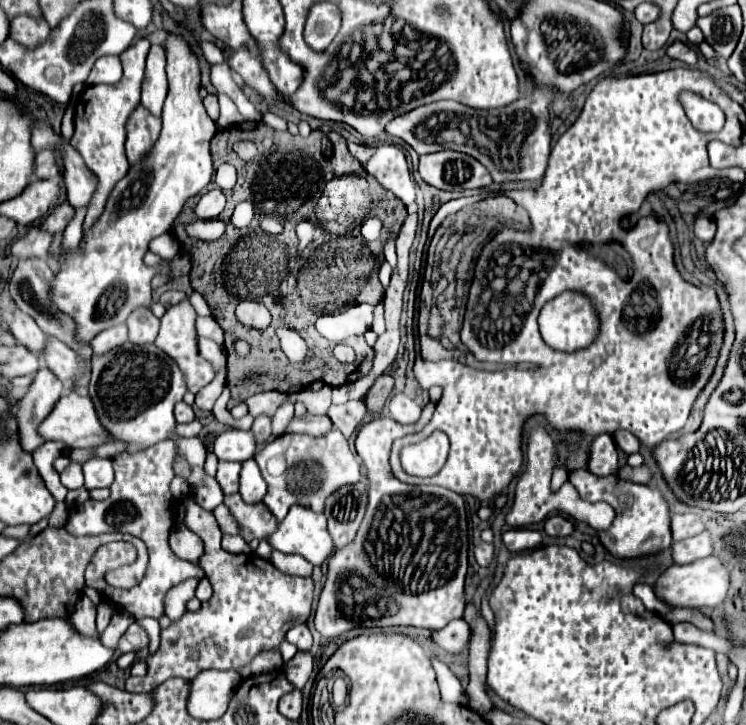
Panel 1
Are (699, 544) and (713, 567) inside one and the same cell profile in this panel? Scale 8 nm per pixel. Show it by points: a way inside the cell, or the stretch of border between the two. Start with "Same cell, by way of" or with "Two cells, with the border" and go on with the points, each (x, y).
Two cells, with the border (675, 564), (683, 565), (693, 563), (698, 559), (703, 559), (704, 557), (709, 557), (711, 554), (713, 554)

